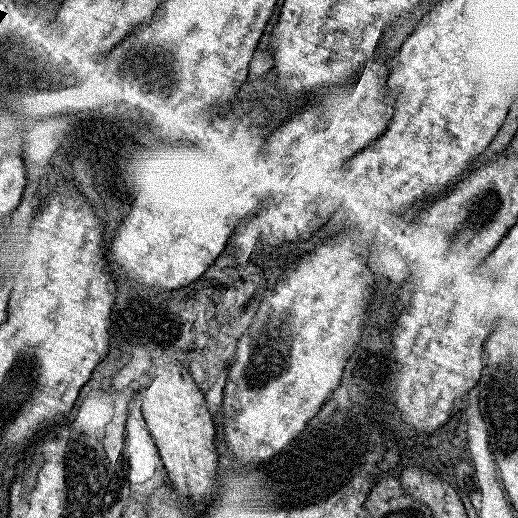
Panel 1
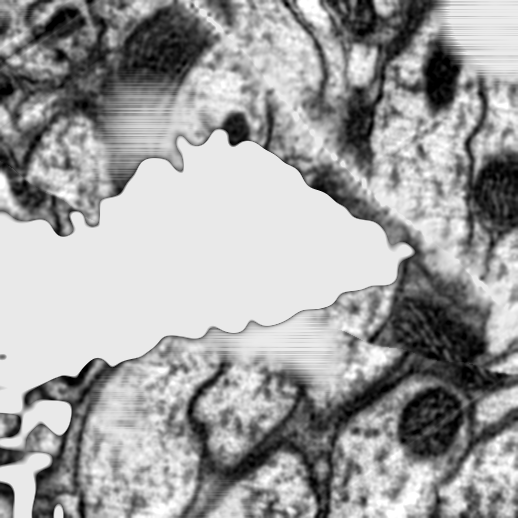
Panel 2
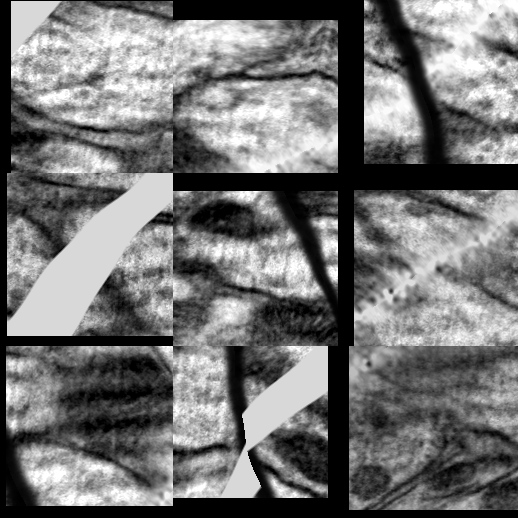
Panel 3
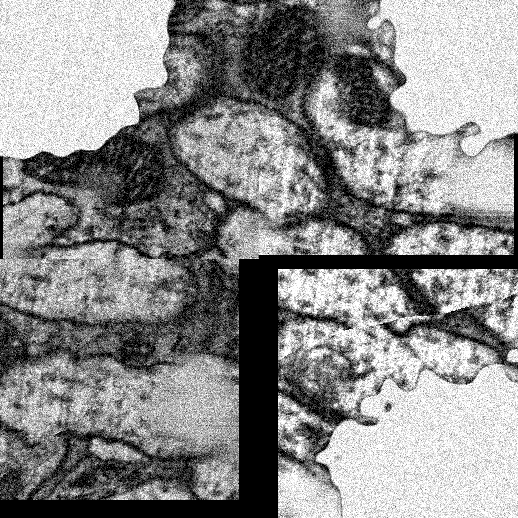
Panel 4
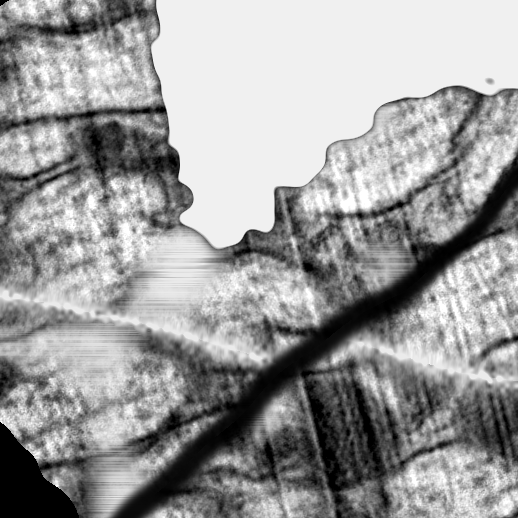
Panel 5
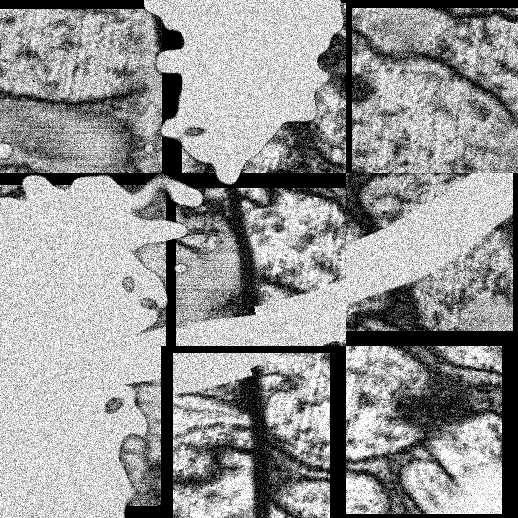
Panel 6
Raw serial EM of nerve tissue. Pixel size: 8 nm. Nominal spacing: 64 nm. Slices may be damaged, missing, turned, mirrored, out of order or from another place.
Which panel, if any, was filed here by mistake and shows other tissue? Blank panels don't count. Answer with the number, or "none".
none

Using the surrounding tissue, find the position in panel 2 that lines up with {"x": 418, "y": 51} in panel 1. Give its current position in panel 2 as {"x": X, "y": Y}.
{"x": 178, "y": 493}

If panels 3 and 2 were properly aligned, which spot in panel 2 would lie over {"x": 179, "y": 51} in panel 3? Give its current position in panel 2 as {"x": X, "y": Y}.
{"x": 272, "y": 22}

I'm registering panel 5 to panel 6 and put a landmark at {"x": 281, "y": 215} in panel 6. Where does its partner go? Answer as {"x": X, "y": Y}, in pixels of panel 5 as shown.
{"x": 253, "y": 329}

